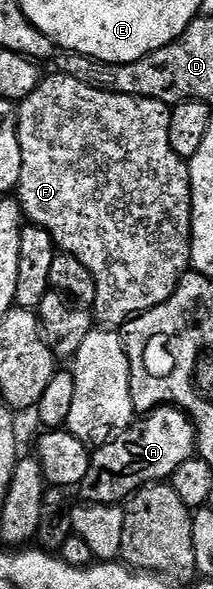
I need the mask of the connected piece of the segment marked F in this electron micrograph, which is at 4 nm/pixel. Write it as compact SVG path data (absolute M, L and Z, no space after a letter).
M53 73L45 74L34 93L19 100L18 114L18 133L22 145L22 177L18 188L20 210L31 226L41 227L46 229L46 233L50 233L50 237L63 254L78 257L78 261L82 261L82 265L90 269L96 282L96 300L91 308L95 322L104 329L120 329L128 320L166 302L175 293L181 277L189 270L192 261L192 186L187 162L180 159L170 145L172 112L169 104L157 99L99 91L69 75Z

